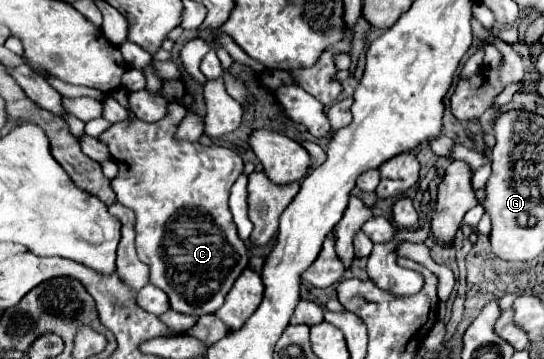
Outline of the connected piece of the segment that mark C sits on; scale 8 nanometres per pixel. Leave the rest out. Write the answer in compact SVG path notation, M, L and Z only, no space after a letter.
M169 102L168 110L167 117L157 123L145 123L141 119L125 119L113 123L109 131L105 131L105 135L97 139L109 147L111 157L119 165L119 173L111 181L111 189L115 191L117 201L125 207L131 207L137 215L137 253L139 259L151 269L151 283L169 295L171 309L179 313L215 313L223 305L225 295L233 287L239 273L249 263L247 247L237 233L227 203L231 185L243 171L243 159L239 151L231 147L205 147L199 141L191 143L175 139L186 109L177 102Z

